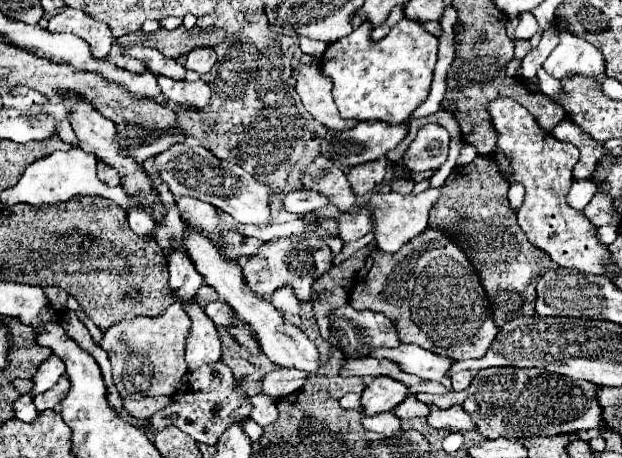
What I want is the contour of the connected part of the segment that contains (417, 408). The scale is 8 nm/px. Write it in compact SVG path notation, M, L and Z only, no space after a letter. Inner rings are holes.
M408 394L408 398L402 404L398 404L398 408L394 412L398 418L416 418L416 416L428 416L430 414L428 408L430 406L420 402L416 398L416 394Z

